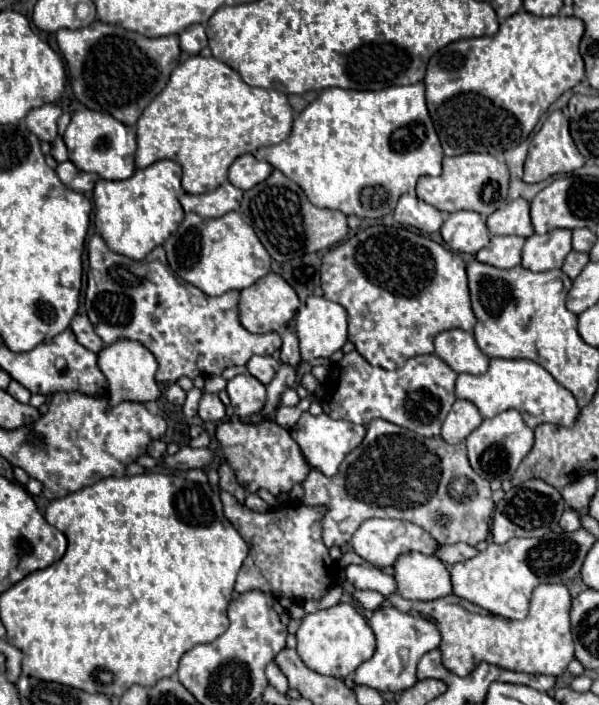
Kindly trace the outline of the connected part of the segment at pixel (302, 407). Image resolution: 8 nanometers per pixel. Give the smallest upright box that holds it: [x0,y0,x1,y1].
[276,393,318,429]

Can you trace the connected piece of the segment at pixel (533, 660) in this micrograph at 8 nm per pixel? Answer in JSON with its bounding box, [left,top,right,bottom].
[388,585,574,677]

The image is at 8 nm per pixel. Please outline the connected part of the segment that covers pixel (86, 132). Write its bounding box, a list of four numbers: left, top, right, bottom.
[64,109,136,180]

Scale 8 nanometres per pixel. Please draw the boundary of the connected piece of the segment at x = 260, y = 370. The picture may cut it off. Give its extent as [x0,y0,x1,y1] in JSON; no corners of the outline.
[246,355,280,385]

